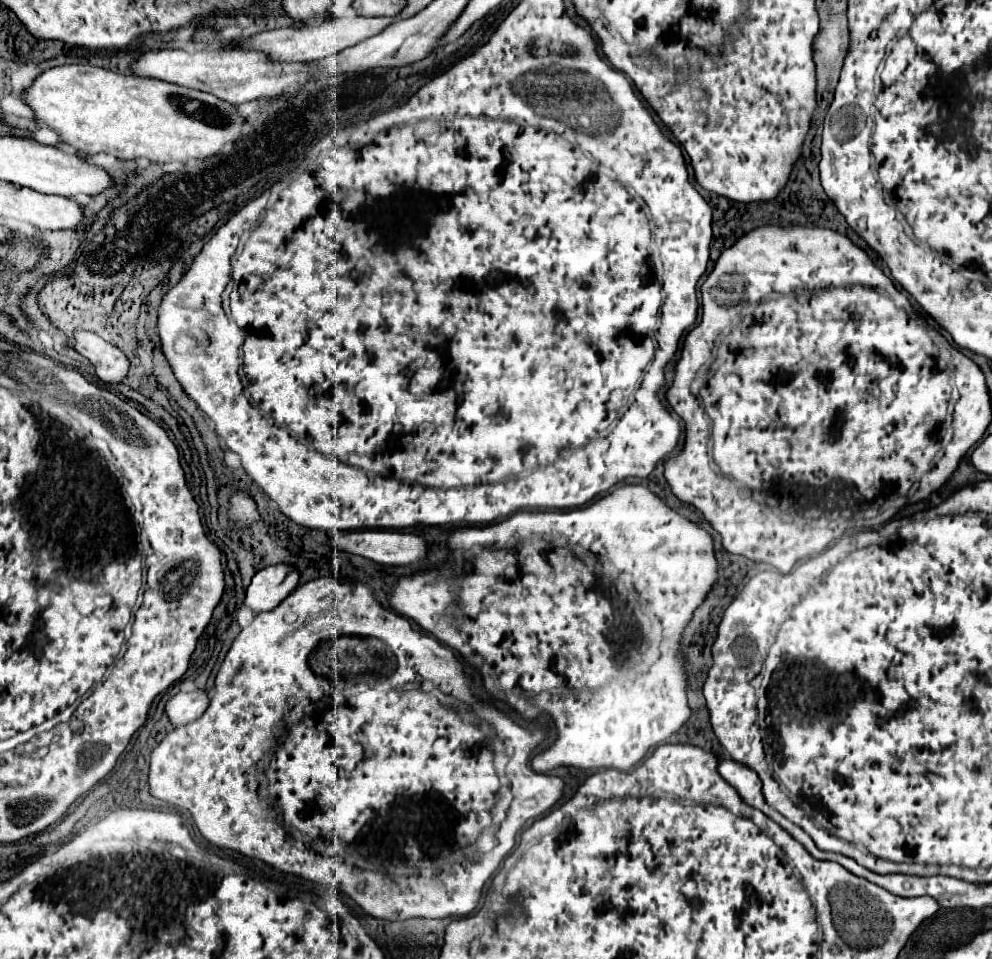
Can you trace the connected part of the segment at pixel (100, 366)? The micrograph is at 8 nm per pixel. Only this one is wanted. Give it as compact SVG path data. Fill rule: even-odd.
M75 330L73 348L95 366L95 372L103 382L117 384L127 376L129 370L127 356L101 336L85 330Z

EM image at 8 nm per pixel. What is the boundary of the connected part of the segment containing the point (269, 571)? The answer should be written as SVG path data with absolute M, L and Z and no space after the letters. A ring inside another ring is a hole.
M275 564L259 570L245 594L243 604L255 614L273 610L287 594L295 590L299 582L299 572L287 564Z

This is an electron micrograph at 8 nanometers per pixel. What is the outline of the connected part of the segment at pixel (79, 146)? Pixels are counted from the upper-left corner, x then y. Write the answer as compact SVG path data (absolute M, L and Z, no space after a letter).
M57 66L49 68L35 78L35 82L25 90L25 104L33 110L37 122L53 128L59 134L59 140L73 146L77 152L87 154L113 154L121 160L147 158L153 162L183 162L185 158L207 158L219 154L225 142L239 140L241 126L245 120L237 114L235 106L217 100L211 94L195 92L177 84L169 84L155 78L141 78L131 74L117 74L97 66Z

